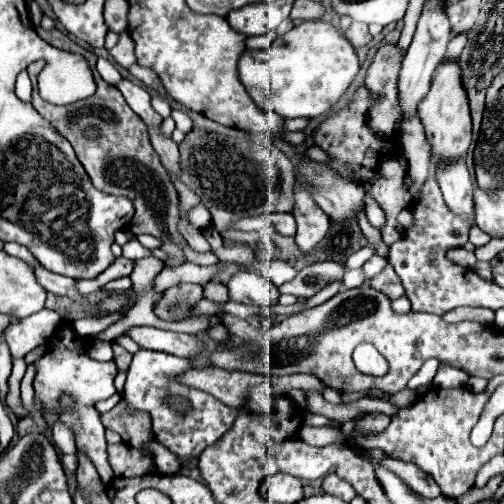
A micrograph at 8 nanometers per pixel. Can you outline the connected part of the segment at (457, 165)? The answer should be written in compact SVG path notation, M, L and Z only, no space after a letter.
M464 158L454 162L452 166L444 166L444 170L434 170L440 190L444 194L446 204L466 220L474 220L474 182L471 178Z

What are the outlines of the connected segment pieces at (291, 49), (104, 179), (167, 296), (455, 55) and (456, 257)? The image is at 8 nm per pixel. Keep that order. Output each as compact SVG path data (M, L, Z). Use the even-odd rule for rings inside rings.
M312 20L278 36L264 50L246 48L238 62L238 78L250 98L282 118L314 118L330 110L358 74L360 62L352 44L330 22Z
M94 70L94 80L96 80L96 84L98 84L98 92L96 94L92 94L90 98L86 98L86 100L80 100L80 102L74 102L74 104L68 104L68 106L54 106L54 104L48 104L48 102L44 102L42 98L40 98L40 94L36 92L36 88L34 88L34 92L32 92L32 106L40 112L40 116L42 118L46 118L70 144L72 144L72 148L74 148L74 152L76 152L76 156L78 156L78 160L82 162L82 166L86 168L86 172L88 172L88 176L90 176L90 180L92 180L92 184L98 188L98 190L102 190L102 192L108 192L108 194L120 194L120 196L126 196L126 198L130 198L136 206L136 214L134 214L134 218L132 218L132 232L134 234L152 234L152 236L158 236L158 238L162 238L162 242L164 242L164 246L162 246L162 250L164 252L168 252L170 256L172 256L172 260L168 260L166 264L168 266L178 266L178 264L182 264L182 262L186 262L184 260L184 254L182 254L182 250L180 250L180 242L184 240L182 238L182 234L178 232L178 218L180 218L180 212L178 212L178 192L176 192L176 188L174 188L174 184L170 182L170 178L168 178L168 172L164 170L164 166L160 164L160 158L158 158L158 154L154 152L154 148L152 148L152 144L150 144L150 136L148 136L148 126L144 124L144 122L140 122L140 118L136 118L136 114L132 114L132 108L124 102L124 98L122 98L122 94L118 92L118 88L116 86L110 86L108 82L104 82L102 80L102 76ZM86 128L98 128L98 136L96 138L88 138L86 134L84 134L84 130Z
M178 284L164 292L162 300L154 306L154 314L160 320L184 320L198 300L202 300L200 284Z
M467 34L455 35L455 37L453 37L449 42L445 57L440 62L440 64L442 64L442 62L447 62L450 60L457 60L460 57L462 50L466 45L466 42Z
M452 248L448 250L448 258L454 262L454 264L460 264L464 268L474 268L476 266L476 256L474 252L468 252L464 248Z

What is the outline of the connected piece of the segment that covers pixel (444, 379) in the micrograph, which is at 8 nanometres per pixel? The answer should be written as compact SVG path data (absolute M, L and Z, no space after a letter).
M440 366L438 374L434 378L434 386L442 386L442 388L466 386L466 382L468 382L468 374L464 374L458 368L452 368L452 366Z

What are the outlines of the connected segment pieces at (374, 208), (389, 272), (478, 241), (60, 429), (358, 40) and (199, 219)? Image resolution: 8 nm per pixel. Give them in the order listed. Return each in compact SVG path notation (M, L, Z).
M366 194L366 218L368 218L368 222L376 228L376 230L382 230L384 226L386 226L386 214L384 214L384 210L376 204L376 200L372 198L372 196L368 196Z
M386 266L382 274L374 276L372 282L370 282L370 286L376 288L378 292L386 294L390 300L396 300L396 298L404 296L404 286L402 286L398 274L392 270L392 266Z
M476 224L470 228L470 242L474 244L474 246L484 246L484 244L488 244L490 242L490 236L486 234L486 232L482 232Z
M60 420L54 422L54 426L52 426L52 434L54 434L54 442L56 442L56 446L58 446L64 454L74 454L74 452L76 452L72 432L70 432L70 428L64 426Z
M352 22L350 28L346 30L346 38L348 38L356 48L358 48L358 46L366 46L366 44L372 40L372 36L370 36L370 32L368 32L368 26L362 24L362 22Z
M200 204L194 210L190 210L190 222L198 228L206 228L210 224L210 212Z

